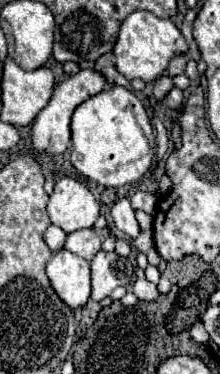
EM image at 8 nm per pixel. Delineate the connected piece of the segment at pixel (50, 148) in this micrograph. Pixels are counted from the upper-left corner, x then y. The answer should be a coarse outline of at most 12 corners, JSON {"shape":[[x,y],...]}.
{"shape":[[96,70],[54,88],[32,122],[34,150],[66,152],[76,106],[106,88]]}

